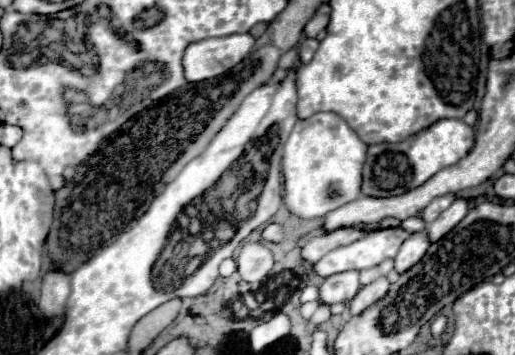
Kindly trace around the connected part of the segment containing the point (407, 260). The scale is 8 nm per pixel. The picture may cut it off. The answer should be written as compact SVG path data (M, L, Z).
M413 233L399 249L397 257L395 257L395 271L401 275L405 273L409 267L413 267L415 263L421 261L421 257L427 253L429 249L429 239L427 233Z

